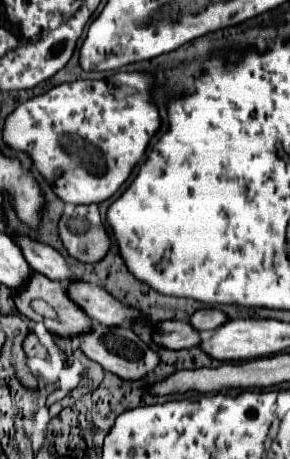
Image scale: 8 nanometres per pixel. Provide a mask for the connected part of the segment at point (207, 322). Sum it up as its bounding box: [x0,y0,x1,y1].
[191,309,229,331]

